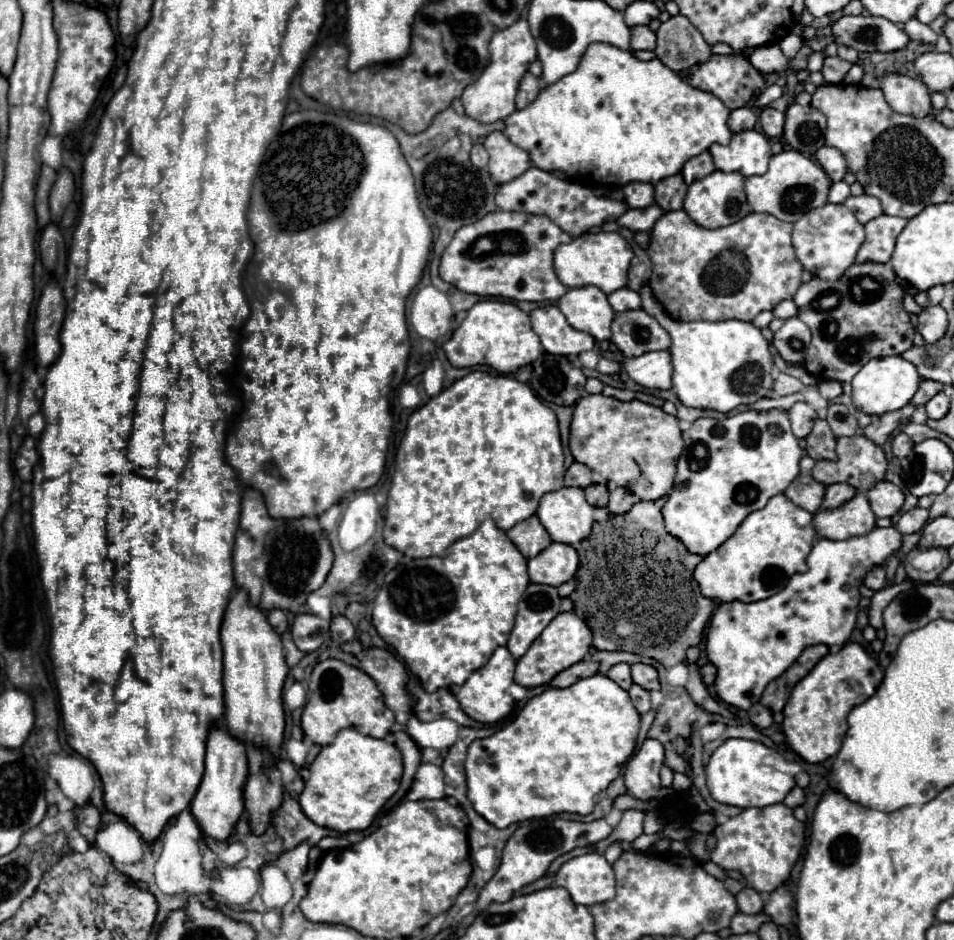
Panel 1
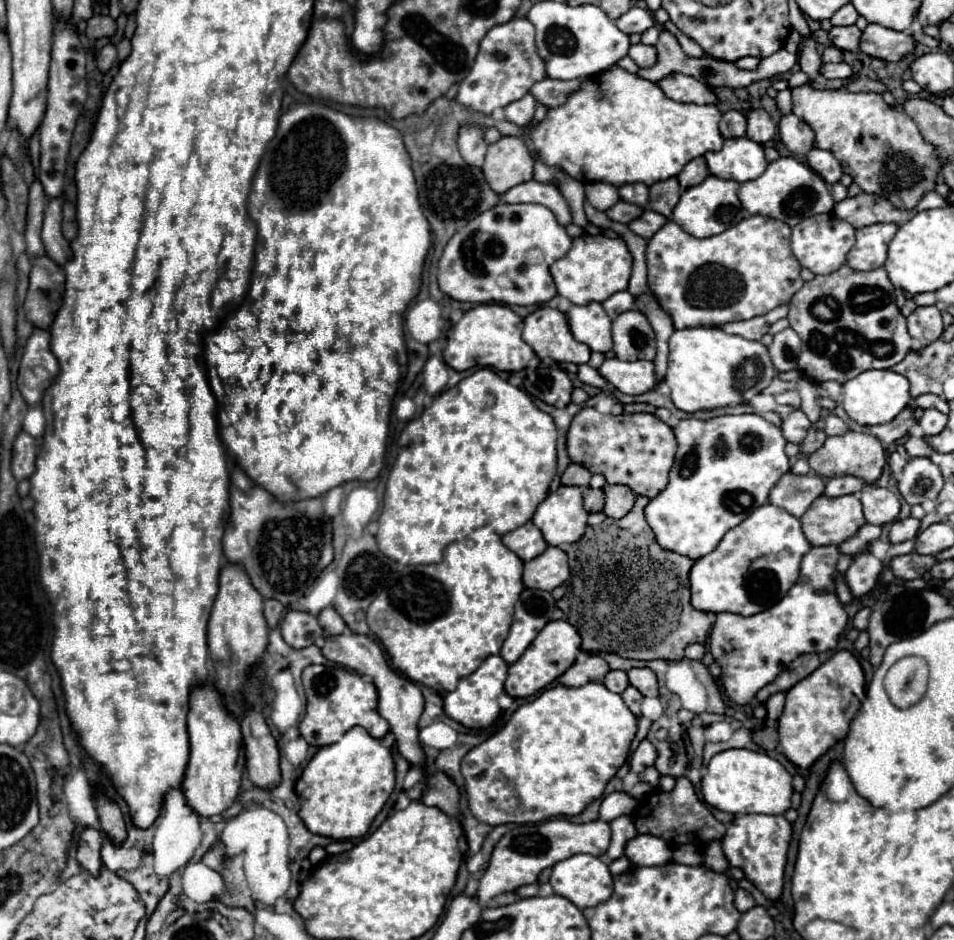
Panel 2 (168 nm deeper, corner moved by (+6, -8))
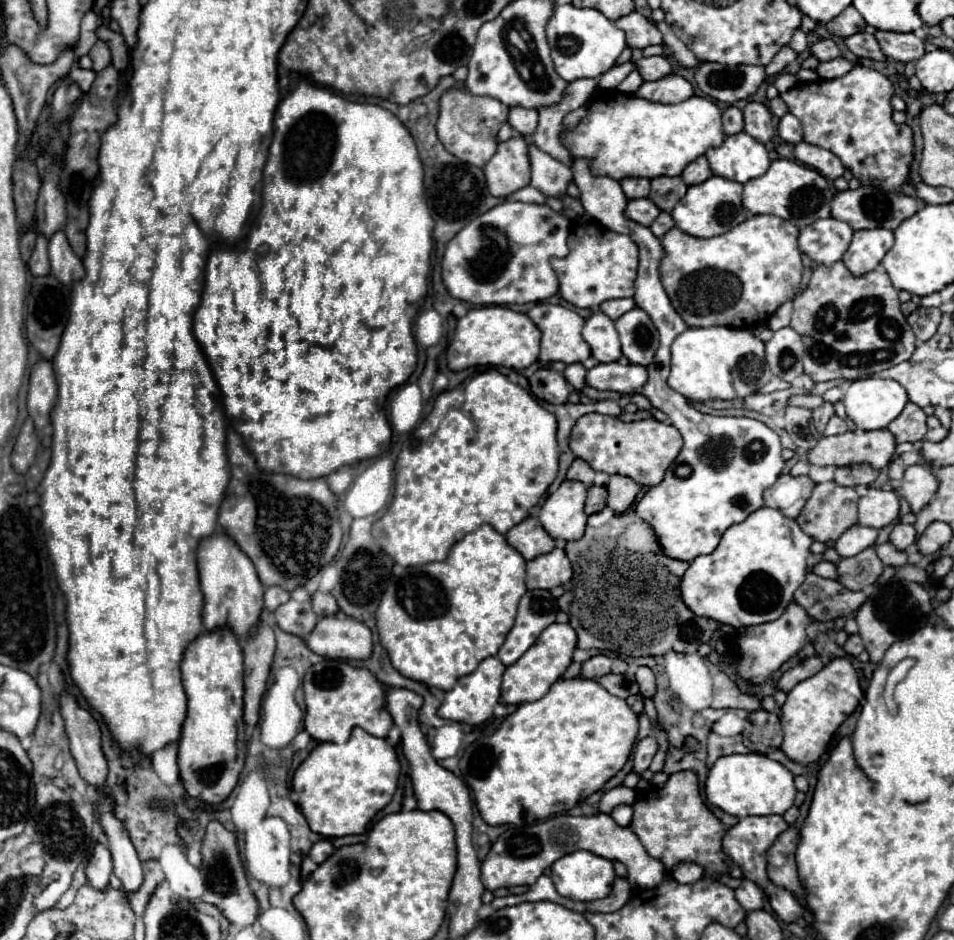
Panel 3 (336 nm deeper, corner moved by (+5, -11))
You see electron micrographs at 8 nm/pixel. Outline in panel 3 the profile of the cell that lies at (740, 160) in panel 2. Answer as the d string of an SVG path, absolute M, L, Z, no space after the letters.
M744 131L726 137L720 147L708 149L706 157L710 161L710 169L714 175L738 183L762 177L770 167L770 157L766 147L754 141Z

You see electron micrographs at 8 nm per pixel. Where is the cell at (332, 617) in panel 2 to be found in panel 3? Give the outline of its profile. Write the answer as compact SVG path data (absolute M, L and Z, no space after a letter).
M314 593L312 595L312 607L314 607L314 613L318 617L332 617L334 613L340 611L340 607L336 605L336 599L328 593Z

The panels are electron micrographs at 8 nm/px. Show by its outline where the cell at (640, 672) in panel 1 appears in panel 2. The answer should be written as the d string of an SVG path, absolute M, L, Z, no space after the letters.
M633 668L627 674L629 684L635 686L643 696L657 696L657 678L651 668Z

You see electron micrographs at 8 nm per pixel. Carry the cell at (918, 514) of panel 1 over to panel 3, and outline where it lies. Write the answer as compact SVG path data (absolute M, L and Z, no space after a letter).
M898 523L898 525L894 525L894 531L890 533L890 543L896 547L896 549L900 549L900 551L904 551L908 545L912 545L916 541L916 529L914 529L914 525L906 525L906 523Z

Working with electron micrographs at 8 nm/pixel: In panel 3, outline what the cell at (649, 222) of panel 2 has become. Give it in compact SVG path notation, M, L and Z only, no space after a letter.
M660 213L656 219L654 219L654 223L650 225L650 231L660 239L668 229L672 229L674 227L674 219L670 217L670 213Z

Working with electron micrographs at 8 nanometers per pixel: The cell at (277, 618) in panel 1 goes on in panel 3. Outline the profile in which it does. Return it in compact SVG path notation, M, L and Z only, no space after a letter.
M268 587L264 593L264 607L274 613L274 609L278 609L278 605L286 603L290 599L290 593L280 589L280 587Z

